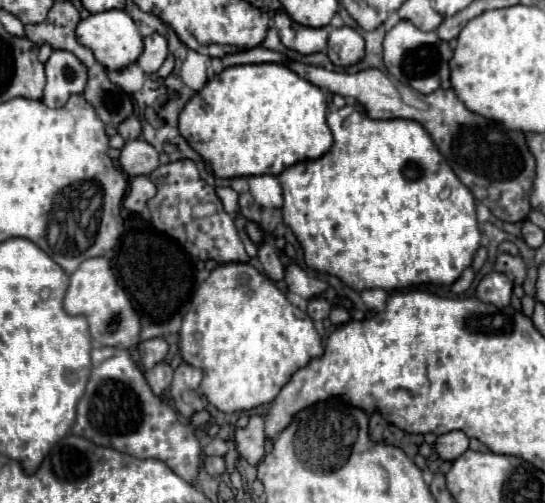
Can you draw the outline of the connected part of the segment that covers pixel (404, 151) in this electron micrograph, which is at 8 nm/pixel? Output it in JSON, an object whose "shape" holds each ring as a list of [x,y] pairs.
{"shape":[[[346,104],[340,110],[332,110],[326,116],[328,126],[334,134],[332,148],[318,160],[308,160],[302,164],[294,164],[286,168],[278,176],[282,186],[284,203],[281,208],[284,224],[296,234],[298,242],[304,250],[304,260],[308,268],[316,272],[326,272],[332,276],[338,276],[346,286],[350,286],[356,292],[368,290],[368,288],[382,288],[382,290],[400,290],[408,286],[418,284],[446,284],[458,280],[458,276],[472,264],[472,256],[480,246],[480,228],[476,222],[476,210],[474,210],[474,196],[470,190],[458,180],[458,176],[446,166],[446,160],[442,154],[438,154],[434,142],[430,142],[430,134],[422,130],[422,124],[414,120],[372,120],[362,104]]]}

